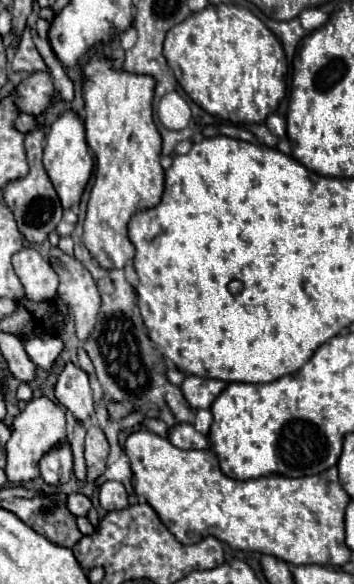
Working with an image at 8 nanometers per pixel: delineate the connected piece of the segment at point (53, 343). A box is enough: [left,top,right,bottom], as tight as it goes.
[25,335,63,371]

